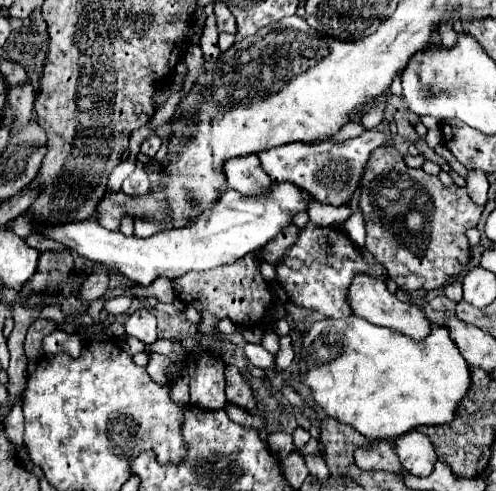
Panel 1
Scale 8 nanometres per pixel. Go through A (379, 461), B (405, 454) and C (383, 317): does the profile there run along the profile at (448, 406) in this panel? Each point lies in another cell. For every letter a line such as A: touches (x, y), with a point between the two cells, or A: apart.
A: touches (382, 439)
B: touches (405, 433)
C: touches (392, 328)

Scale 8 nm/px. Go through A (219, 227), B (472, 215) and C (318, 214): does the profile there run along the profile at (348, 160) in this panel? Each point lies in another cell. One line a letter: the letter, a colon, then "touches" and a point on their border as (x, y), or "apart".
A: touches (297, 185)
B: touches (366, 162)
C: touches (330, 204)

